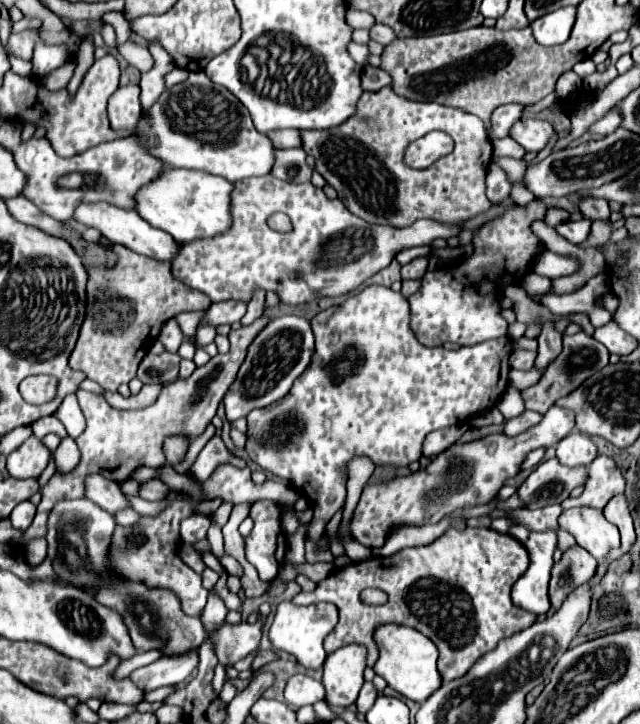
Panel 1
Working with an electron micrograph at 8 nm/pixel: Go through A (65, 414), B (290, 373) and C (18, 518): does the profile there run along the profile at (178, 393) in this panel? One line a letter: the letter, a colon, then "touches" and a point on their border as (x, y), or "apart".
A: touches (83, 414)
B: touches (244, 359)
C: touches (32, 520)

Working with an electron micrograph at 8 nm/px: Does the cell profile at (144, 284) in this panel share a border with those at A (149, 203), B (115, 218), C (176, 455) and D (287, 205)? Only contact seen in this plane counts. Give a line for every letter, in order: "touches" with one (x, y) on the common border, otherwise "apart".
A: apart
B: touches (141, 253)
C: apart
D: touches (188, 285)

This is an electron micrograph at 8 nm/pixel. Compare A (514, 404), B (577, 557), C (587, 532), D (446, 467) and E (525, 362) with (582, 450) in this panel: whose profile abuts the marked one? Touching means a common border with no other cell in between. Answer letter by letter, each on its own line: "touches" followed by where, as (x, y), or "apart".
A: apart
B: apart
C: apart
D: touches (564, 437)
E: apart

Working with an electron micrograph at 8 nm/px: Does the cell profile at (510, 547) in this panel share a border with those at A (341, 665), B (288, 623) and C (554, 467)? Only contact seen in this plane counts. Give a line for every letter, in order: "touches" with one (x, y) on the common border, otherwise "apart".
A: touches (354, 644)
B: touches (333, 626)
C: apart

